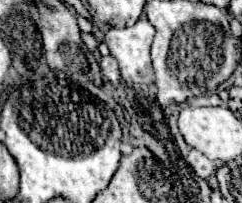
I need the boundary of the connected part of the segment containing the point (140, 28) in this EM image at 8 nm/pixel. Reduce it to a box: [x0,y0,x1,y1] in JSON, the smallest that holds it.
[105,17,155,85]

